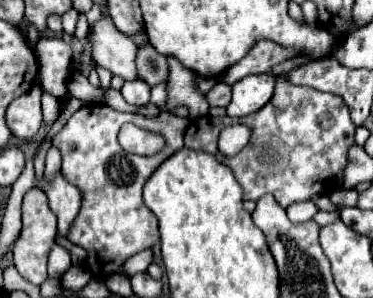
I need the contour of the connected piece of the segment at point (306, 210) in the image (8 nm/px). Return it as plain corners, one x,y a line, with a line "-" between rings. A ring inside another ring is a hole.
308,201
308,203
296,203
296,205
288,207
286,211
288,211
290,221
302,223
302,221
310,221
318,213
318,207
314,205
314,201

